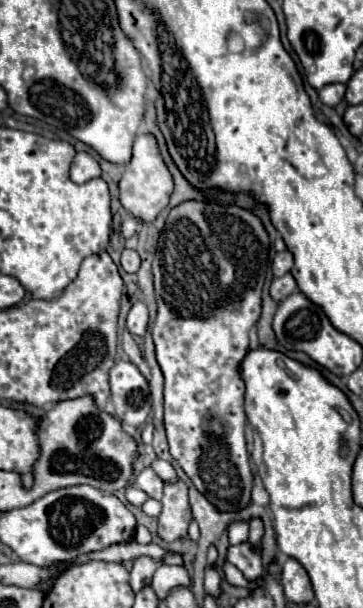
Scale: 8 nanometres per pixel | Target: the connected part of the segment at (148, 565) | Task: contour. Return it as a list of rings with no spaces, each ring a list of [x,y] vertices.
[[[140,556],[134,560],[134,566],[130,570],[130,586],[134,592],[142,590],[142,586],[150,584],[150,578],[154,576],[154,570],[158,568],[158,560],[150,558],[150,556]]]

